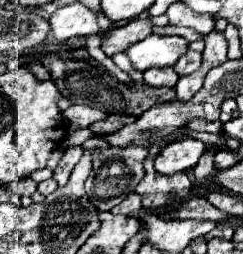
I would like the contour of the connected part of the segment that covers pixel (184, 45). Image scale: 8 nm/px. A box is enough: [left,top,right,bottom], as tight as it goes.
[126,35,188,71]

